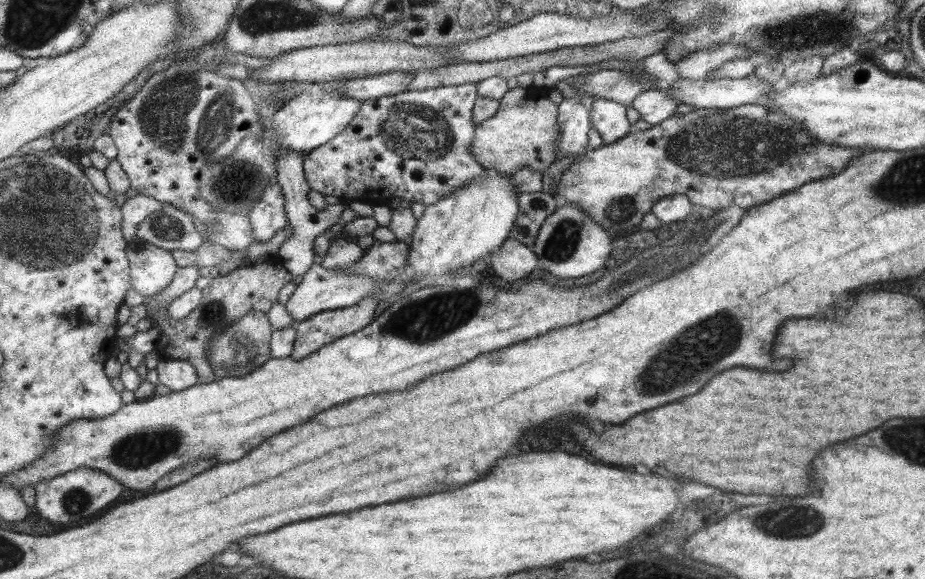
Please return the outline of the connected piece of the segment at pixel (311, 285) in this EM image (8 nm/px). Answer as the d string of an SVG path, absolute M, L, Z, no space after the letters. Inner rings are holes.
M319 261L313 262L302 274L302 280L295 287L285 303L287 314L295 320L295 324L326 310L335 310L355 304L360 298L371 295L379 300L393 298L405 290L406 280L396 282L376 282L362 274L339 274L334 269L322 267Z

